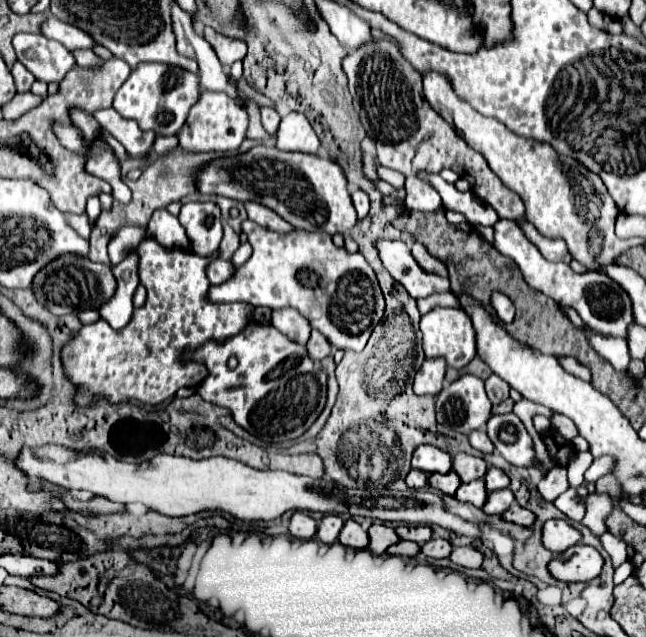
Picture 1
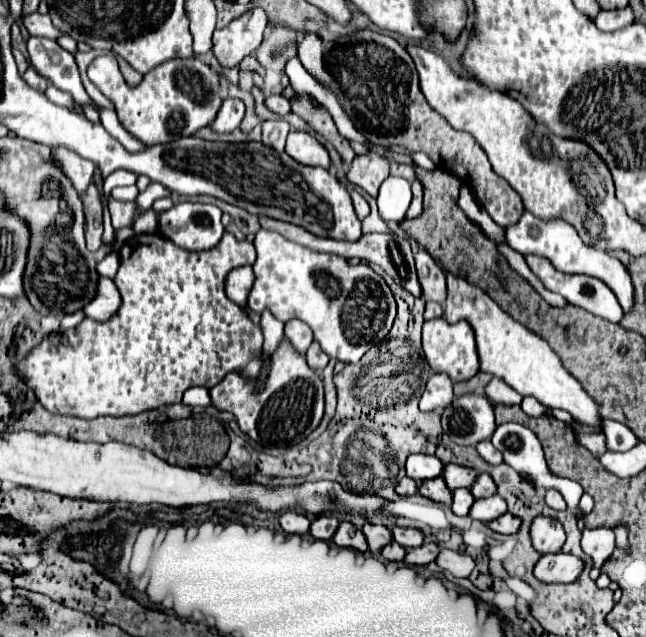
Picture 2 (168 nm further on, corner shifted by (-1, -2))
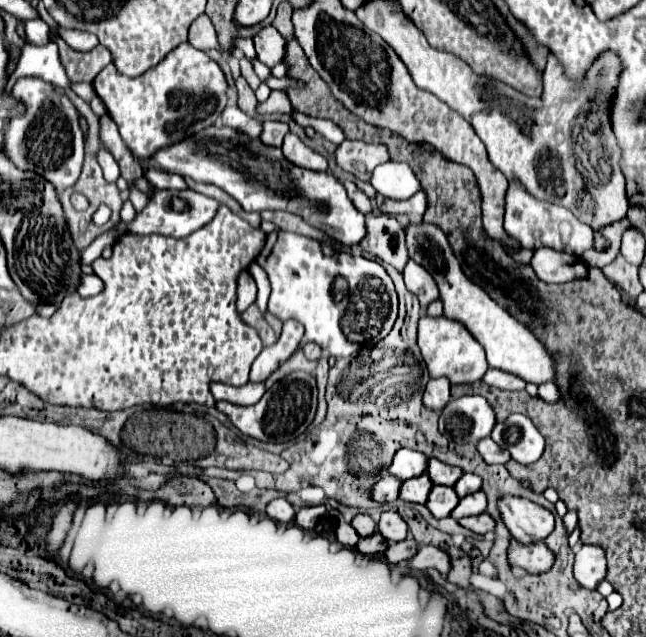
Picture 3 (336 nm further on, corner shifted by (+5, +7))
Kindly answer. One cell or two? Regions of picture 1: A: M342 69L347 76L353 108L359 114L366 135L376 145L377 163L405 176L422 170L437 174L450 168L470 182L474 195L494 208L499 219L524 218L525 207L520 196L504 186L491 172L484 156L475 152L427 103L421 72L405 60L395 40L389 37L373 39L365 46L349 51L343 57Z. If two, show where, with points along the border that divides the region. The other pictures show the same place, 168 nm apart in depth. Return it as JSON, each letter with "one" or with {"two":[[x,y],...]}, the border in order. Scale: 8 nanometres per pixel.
{"A":"one"}

